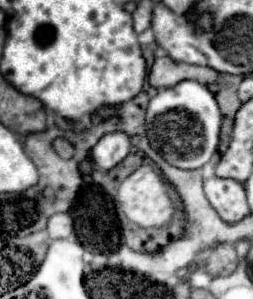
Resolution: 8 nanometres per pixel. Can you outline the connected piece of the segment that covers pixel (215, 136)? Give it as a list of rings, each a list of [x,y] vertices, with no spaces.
[[[181,81],[175,87],[159,89],[147,105],[147,137],[151,147],[173,167],[199,169],[219,147],[221,111],[211,91],[197,81]]]

